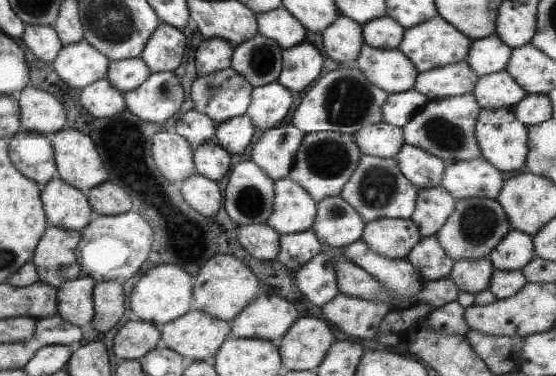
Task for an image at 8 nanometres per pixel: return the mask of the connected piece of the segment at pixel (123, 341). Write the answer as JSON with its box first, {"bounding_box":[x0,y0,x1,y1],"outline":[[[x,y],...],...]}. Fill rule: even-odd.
{"bounding_box":[113,318,160,360],"outline":[[[132,318],[114,335],[113,354],[121,359],[137,360],[159,343],[160,333],[157,326]]]}

